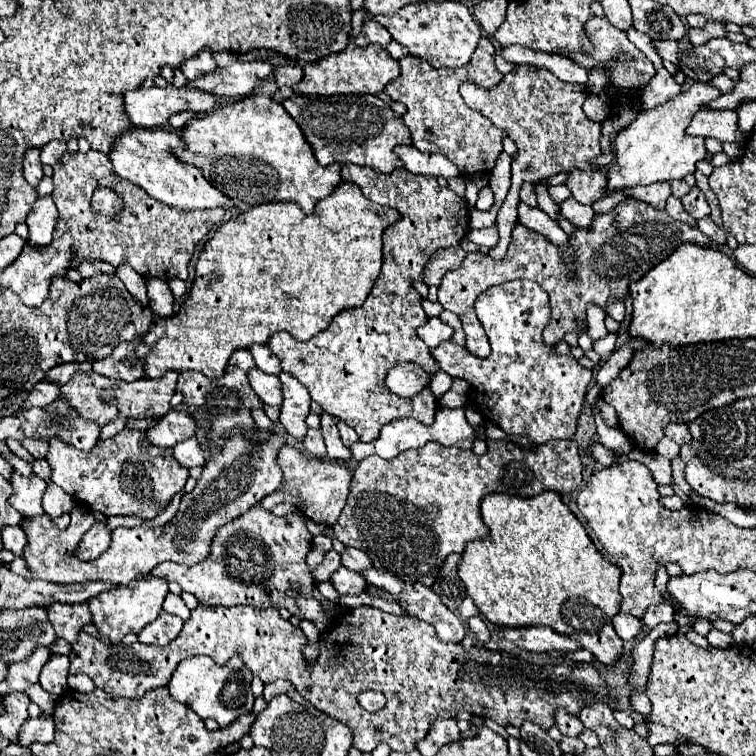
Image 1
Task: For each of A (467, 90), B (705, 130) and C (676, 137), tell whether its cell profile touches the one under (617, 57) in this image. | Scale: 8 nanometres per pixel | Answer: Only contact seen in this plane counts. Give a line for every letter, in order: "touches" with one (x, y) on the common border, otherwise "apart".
A: touches (600, 148)
B: apart
C: touches (621, 131)

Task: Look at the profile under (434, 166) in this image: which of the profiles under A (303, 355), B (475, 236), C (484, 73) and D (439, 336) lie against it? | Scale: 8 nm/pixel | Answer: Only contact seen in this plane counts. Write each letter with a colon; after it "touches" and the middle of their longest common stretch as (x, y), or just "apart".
A: touches (418, 173)
B: apart
C: touches (438, 153)
D: apart

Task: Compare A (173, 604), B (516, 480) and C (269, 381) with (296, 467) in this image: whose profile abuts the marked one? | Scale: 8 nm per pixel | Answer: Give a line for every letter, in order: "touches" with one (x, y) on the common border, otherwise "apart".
A: apart
B: touches (346, 498)
C: apart

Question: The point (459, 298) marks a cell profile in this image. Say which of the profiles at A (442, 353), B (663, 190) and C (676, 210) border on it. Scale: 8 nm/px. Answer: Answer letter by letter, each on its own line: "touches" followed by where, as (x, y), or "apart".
A: touches (484, 328)
B: touches (645, 202)
C: touches (678, 220)

